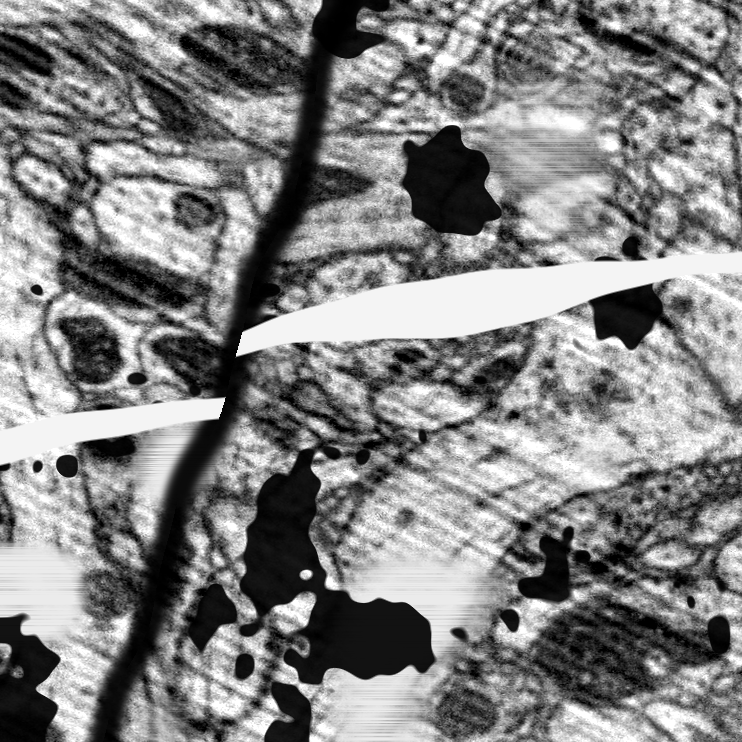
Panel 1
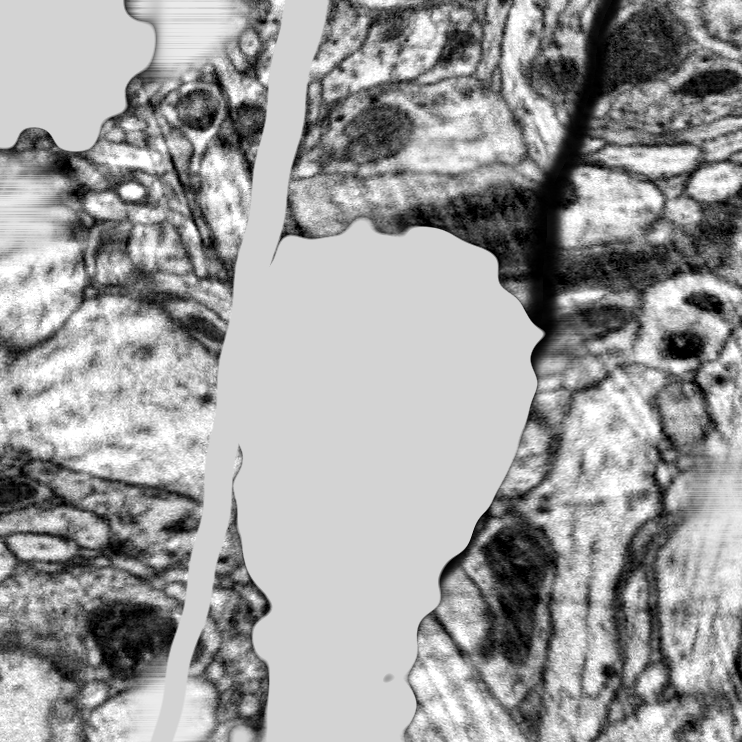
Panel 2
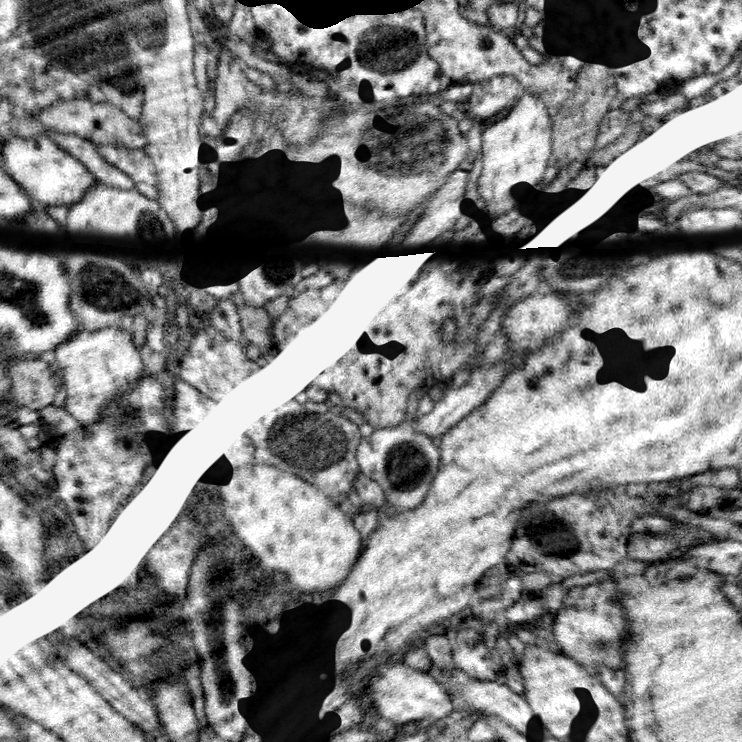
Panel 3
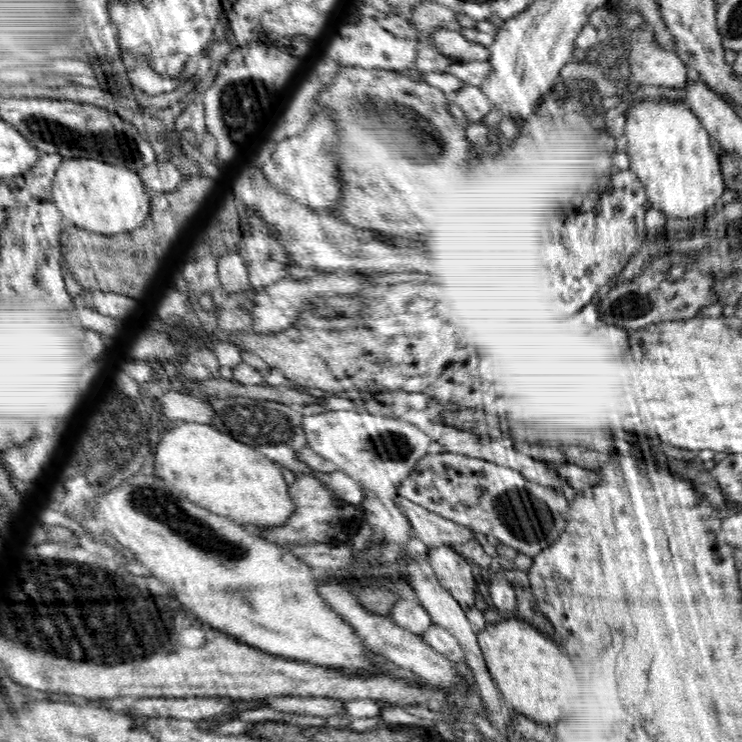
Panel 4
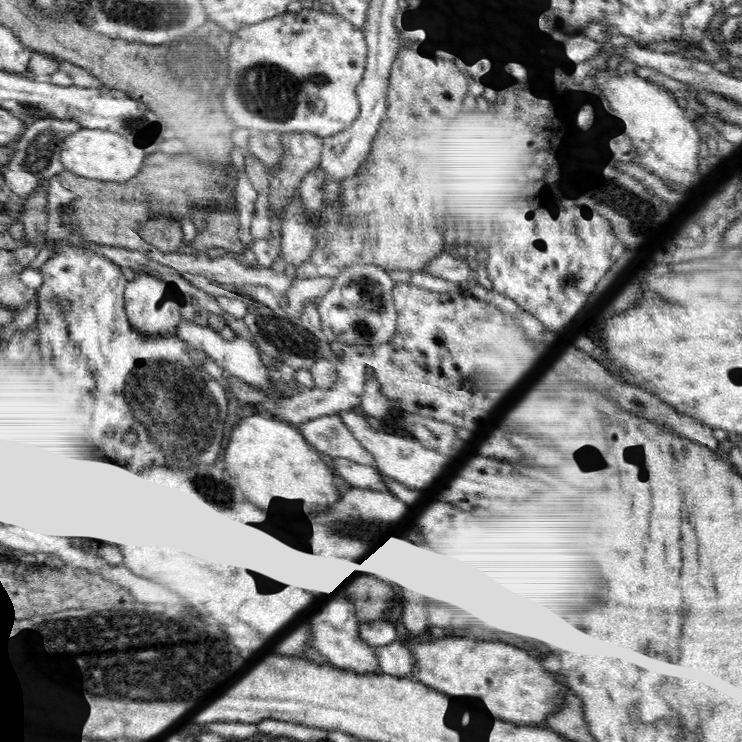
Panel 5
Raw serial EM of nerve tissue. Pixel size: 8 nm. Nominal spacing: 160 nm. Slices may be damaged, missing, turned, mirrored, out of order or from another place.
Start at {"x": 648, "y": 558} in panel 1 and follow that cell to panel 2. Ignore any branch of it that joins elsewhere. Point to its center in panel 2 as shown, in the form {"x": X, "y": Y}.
{"x": 36, "y": 548}

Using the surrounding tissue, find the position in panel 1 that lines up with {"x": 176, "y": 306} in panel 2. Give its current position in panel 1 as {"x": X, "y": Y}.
{"x": 556, "y": 328}

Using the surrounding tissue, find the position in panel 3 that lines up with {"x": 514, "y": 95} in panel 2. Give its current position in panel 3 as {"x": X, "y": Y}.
{"x": 256, "y": 117}

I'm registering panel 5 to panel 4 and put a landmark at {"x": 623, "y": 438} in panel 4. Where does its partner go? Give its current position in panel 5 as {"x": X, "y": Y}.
{"x": 663, "y": 442}

